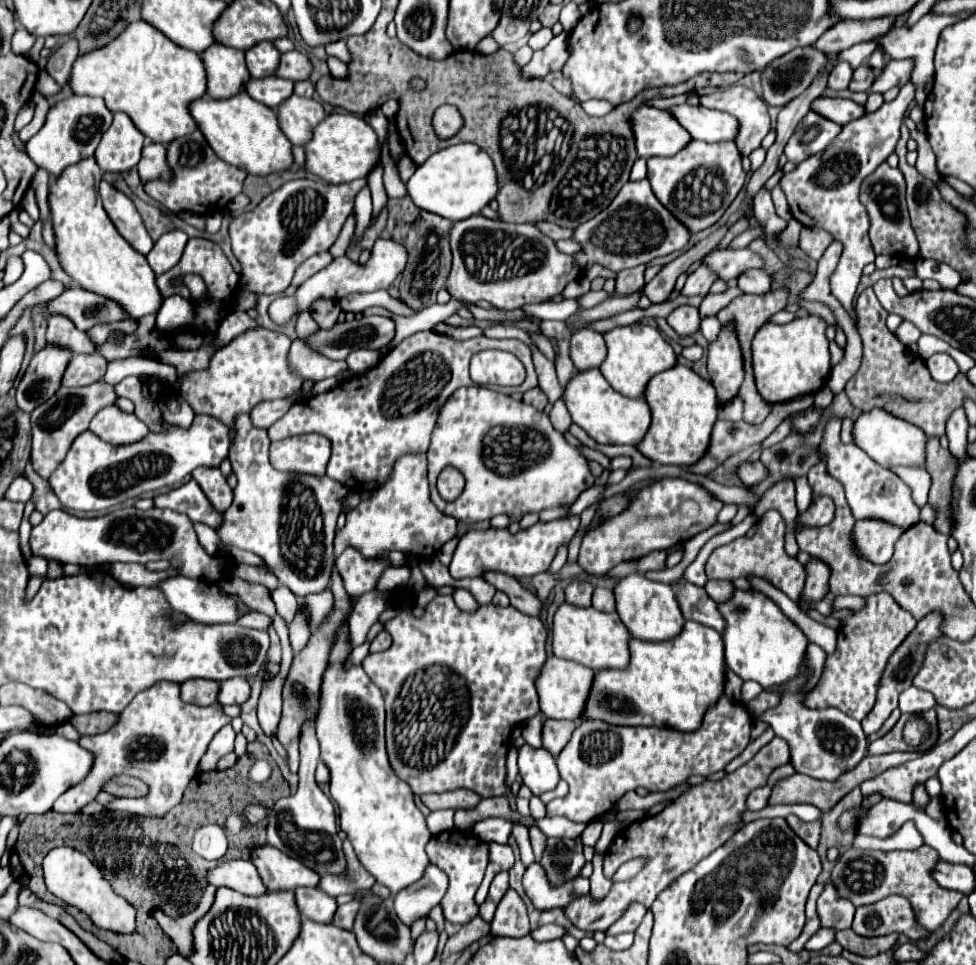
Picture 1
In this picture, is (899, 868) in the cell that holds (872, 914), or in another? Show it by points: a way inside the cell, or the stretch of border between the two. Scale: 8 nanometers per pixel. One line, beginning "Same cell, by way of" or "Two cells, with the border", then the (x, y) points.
Two cells, with the border (855, 908), (877, 903), (890, 895), (901, 895), (911, 903), (922, 927), (931, 932)

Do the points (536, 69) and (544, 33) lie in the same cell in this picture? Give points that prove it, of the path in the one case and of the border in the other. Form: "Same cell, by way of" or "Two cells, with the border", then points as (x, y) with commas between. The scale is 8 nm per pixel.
Two cells, with the border (533, 51), (537, 51), (546, 47), (546, 45), (550, 43), (550, 41), (555, 36)

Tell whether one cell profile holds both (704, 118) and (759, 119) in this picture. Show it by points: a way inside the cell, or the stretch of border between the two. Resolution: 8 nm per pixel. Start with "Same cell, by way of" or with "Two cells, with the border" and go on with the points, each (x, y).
Two cells, with the border (699, 104), (707, 108), (717, 109), (718, 111), (725, 111), (727, 114), (733, 115), (738, 120), (738, 132), (735, 132), (734, 140)

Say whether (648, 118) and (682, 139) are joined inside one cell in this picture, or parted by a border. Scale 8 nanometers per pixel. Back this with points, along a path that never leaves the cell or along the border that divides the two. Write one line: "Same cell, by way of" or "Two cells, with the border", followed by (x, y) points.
Same cell, by way of (664, 126)

